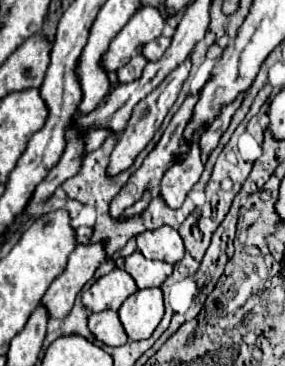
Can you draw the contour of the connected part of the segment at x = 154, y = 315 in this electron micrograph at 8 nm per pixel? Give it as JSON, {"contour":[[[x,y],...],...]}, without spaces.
{"contour":[[[145,288],[131,294],[119,308],[119,320],[131,340],[145,340],[163,318],[161,288]]]}

